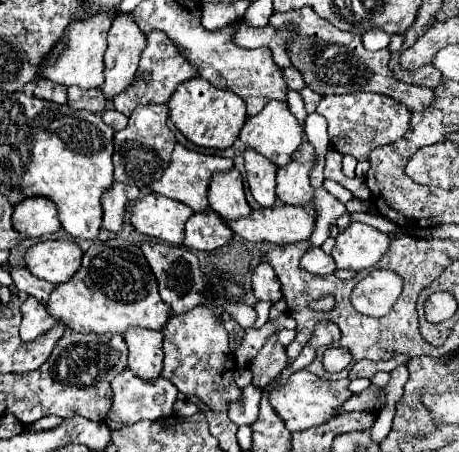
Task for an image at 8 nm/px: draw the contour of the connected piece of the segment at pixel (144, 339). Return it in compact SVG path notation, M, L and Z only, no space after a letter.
M135 327L125 333L125 343L129 347L129 369L145 381L157 379L163 369L163 333Z

